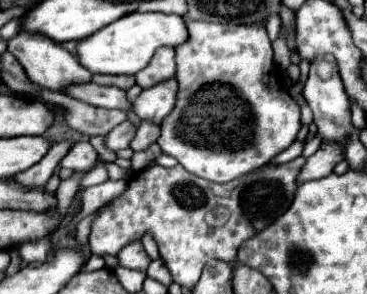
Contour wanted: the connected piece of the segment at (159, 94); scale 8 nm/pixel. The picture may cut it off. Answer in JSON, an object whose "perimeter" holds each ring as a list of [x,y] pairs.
{"perimeter":[[[175,79],[161,81],[161,83],[145,89],[133,101],[133,111],[135,111],[135,115],[139,119],[151,121],[155,125],[161,125],[161,121],[175,107],[175,95],[177,95],[177,81]]]}

